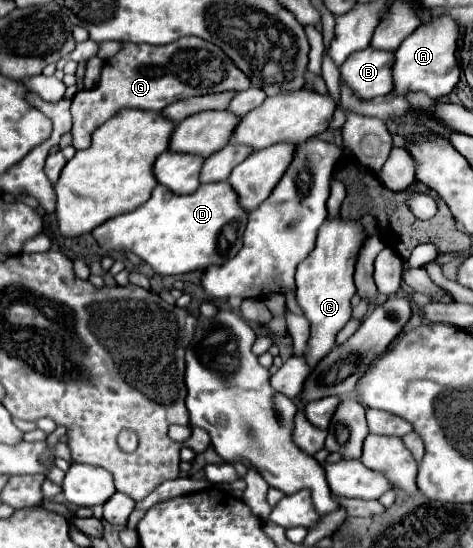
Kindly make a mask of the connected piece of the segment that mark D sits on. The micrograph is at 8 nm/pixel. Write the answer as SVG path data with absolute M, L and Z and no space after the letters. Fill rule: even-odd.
M229 182L201 184L193 194L173 194L159 184L151 198L133 212L115 216L97 226L91 234L105 250L131 250L143 258L155 272L185 274L205 270L211 264L223 264L233 258L243 244L247 212Z

